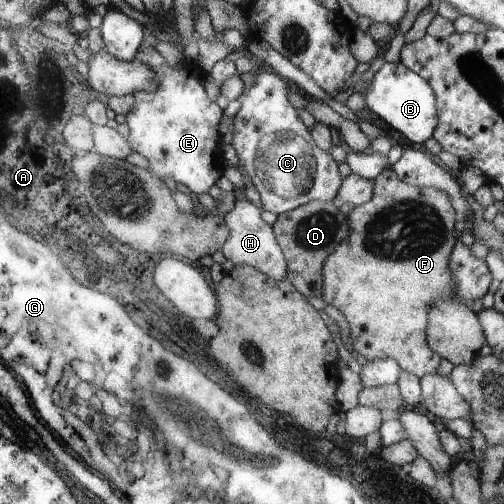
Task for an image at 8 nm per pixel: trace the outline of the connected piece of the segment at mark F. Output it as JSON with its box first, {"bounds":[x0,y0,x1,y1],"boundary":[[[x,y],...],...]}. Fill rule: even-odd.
{"bounds":[322,166,457,380],"boundary":[[[390,166],[386,167],[375,178],[375,194],[364,204],[355,207],[347,216],[347,225],[349,226],[348,236],[336,247],[336,250],[328,256],[323,264],[323,291],[322,298],[325,304],[331,304],[340,310],[348,321],[350,327],[350,336],[353,340],[354,353],[364,356],[366,360],[376,360],[391,358],[396,360],[402,371],[415,374],[419,380],[424,375],[431,375],[436,373],[438,365],[440,364],[440,355],[436,353],[427,340],[427,324],[430,323],[430,310],[432,304],[440,299],[454,299],[456,298],[457,288],[455,285],[455,277],[452,274],[450,262],[451,252],[456,244],[456,216],[454,216],[454,209],[450,206],[450,197],[440,189],[432,187],[419,187],[416,185],[409,185],[397,173],[395,173]]]}

